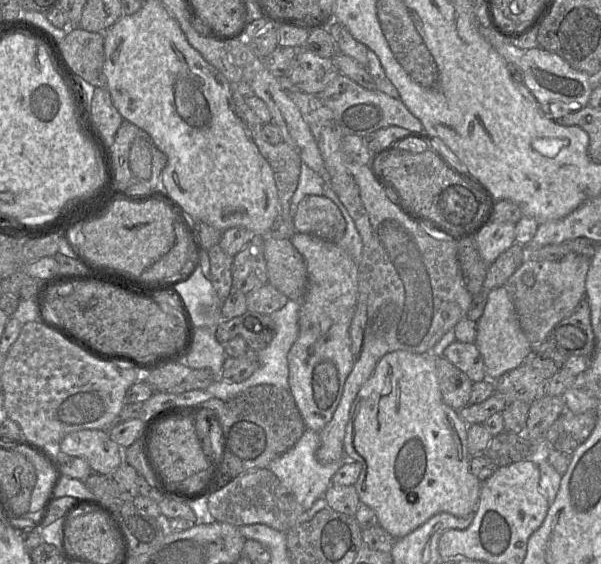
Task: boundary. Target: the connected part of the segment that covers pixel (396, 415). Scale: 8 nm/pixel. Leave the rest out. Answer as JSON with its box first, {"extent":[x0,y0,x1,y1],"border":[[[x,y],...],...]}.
{"extent":[344,350,482,539],"border":[[[397,350],[386,353],[361,386],[345,428],[344,456],[346,460],[361,464],[361,473],[354,485],[361,504],[375,512],[378,524],[395,539],[407,536],[436,514],[468,517],[476,511],[482,481],[470,472],[467,428],[459,411],[446,405],[442,399],[436,356],[432,352]]]}

